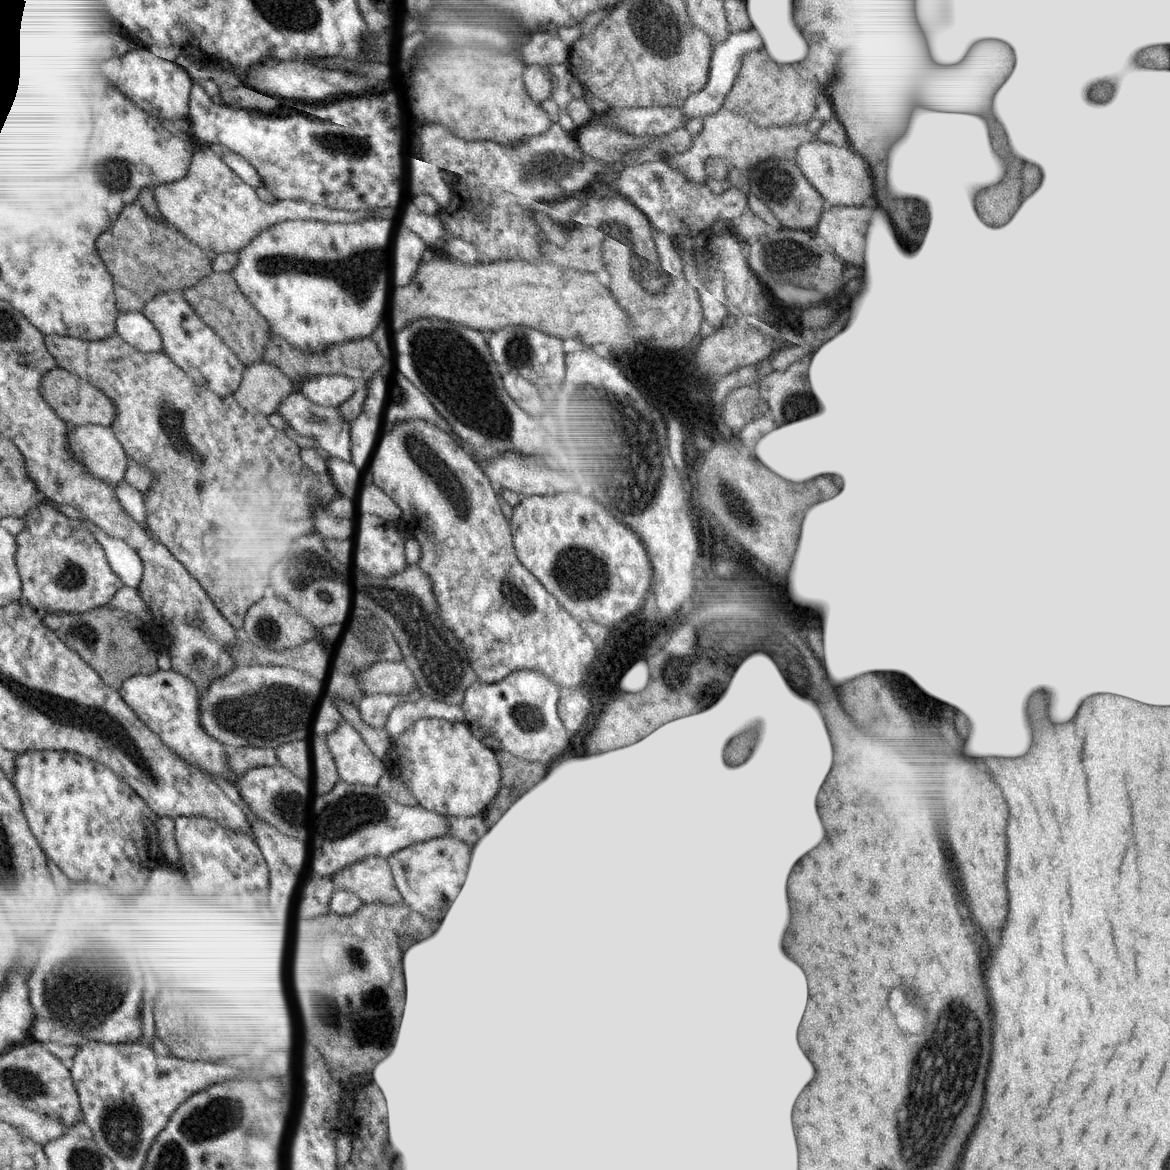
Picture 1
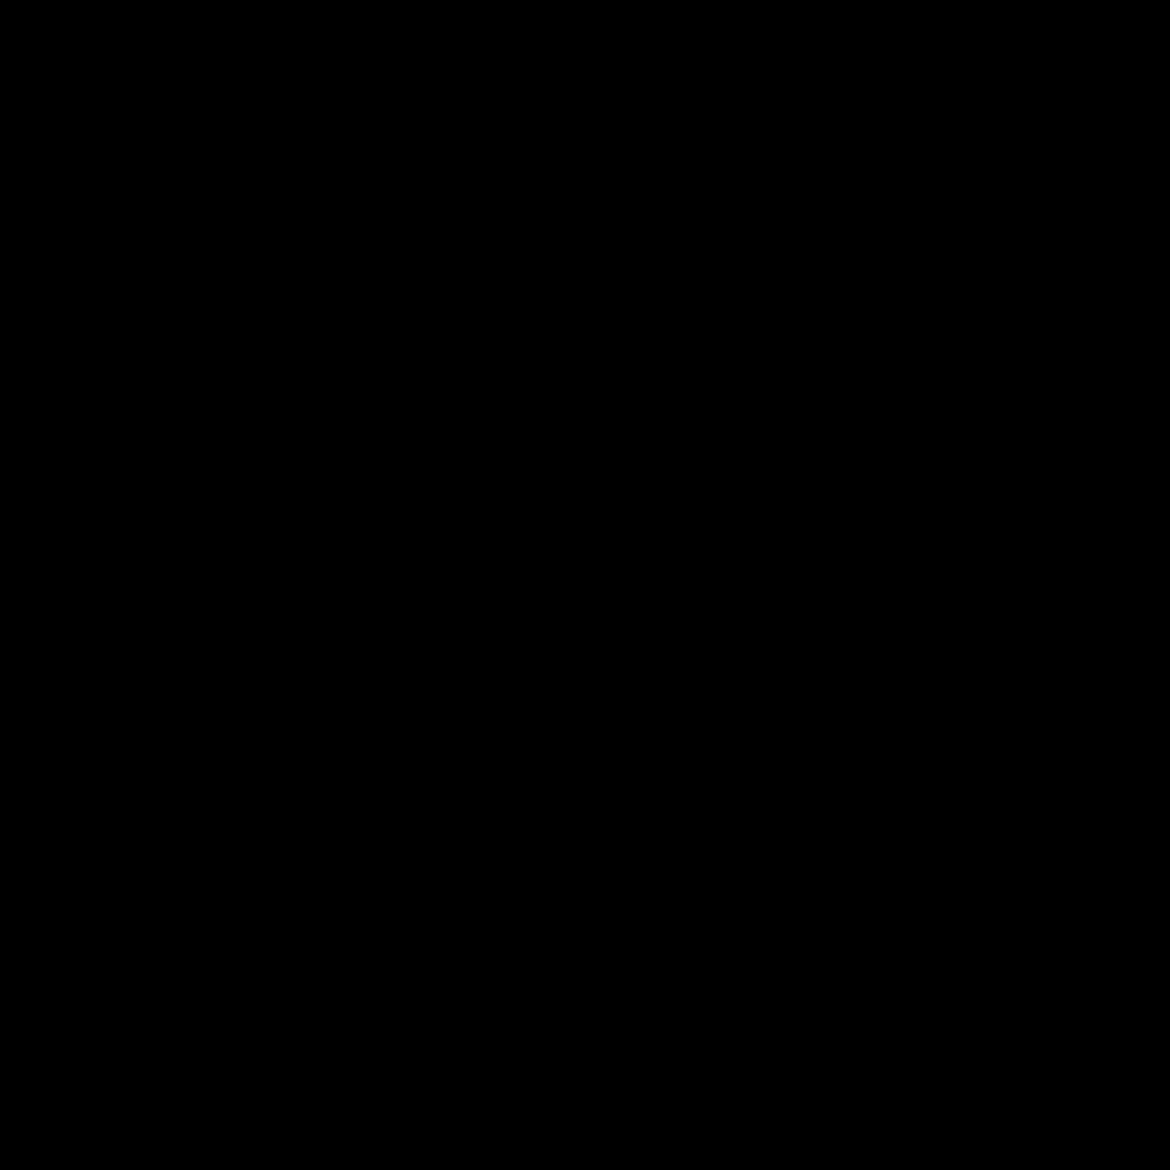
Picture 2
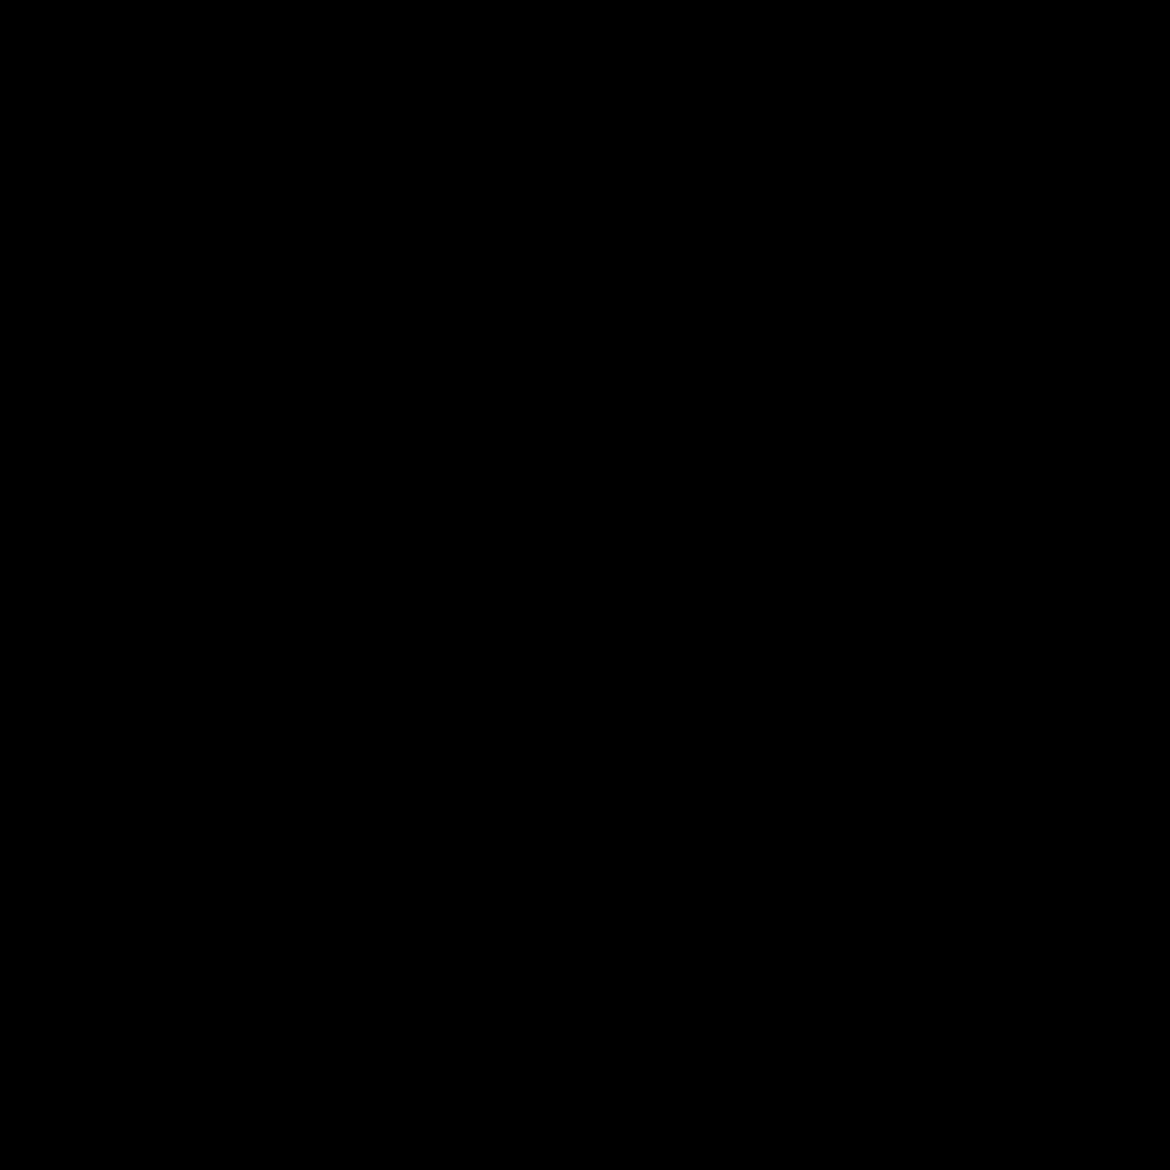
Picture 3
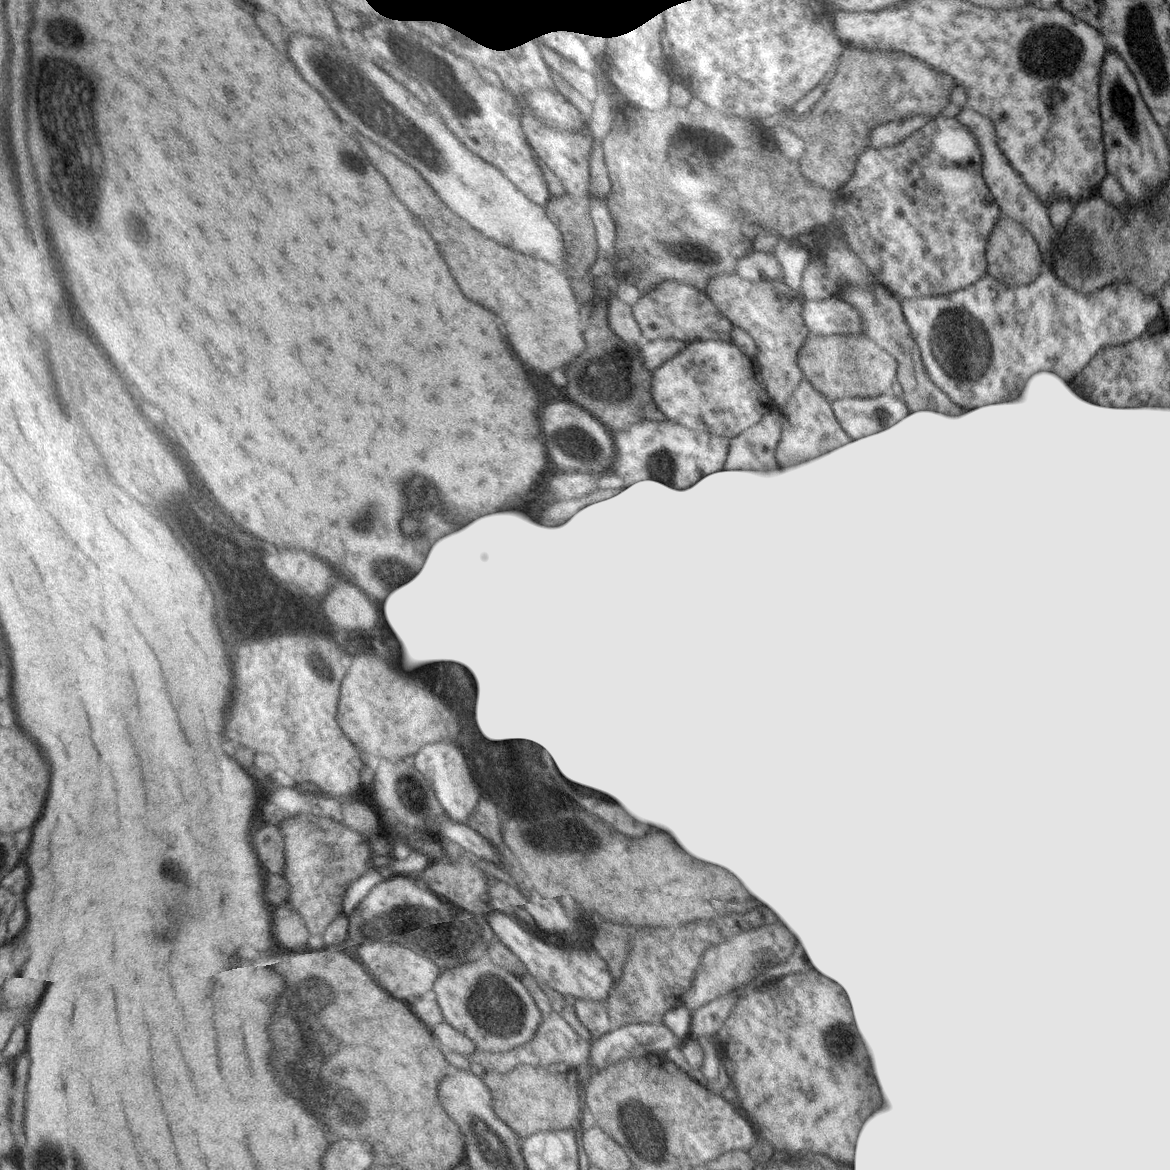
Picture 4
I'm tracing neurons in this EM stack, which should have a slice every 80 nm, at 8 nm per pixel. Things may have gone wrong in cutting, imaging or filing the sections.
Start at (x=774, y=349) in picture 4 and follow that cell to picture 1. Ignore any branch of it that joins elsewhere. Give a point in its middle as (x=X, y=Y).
(x=368, y=879)

